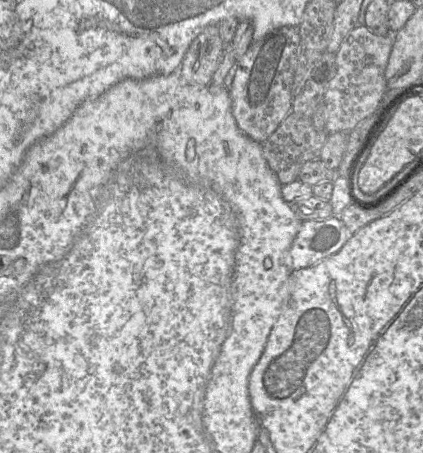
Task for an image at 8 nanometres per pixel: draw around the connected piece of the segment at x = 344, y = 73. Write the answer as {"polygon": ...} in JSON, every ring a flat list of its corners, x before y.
{"polygon":[[356,25,345,37,336,52,336,73,323,97,326,108,325,131,328,134,350,132,380,107,387,91,385,69,392,46,393,35,376,35,365,25]]}

